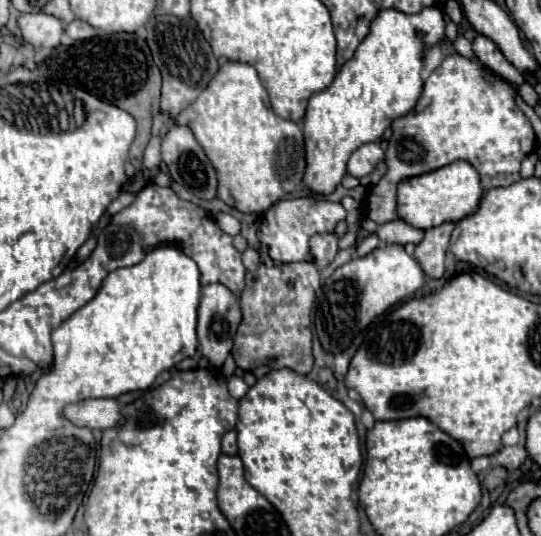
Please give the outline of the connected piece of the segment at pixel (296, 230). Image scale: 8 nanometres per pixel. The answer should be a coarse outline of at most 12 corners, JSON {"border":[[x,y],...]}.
{"border":[[324,198],[276,202],[258,228],[272,260],[304,262],[308,240],[346,218]]}

